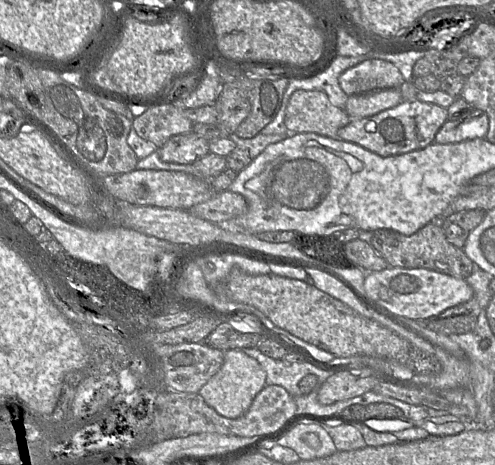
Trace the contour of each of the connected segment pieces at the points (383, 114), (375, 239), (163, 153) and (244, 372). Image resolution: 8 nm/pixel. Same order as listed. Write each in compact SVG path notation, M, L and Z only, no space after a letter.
M402 101L395 107L383 110L373 116L351 119L339 129L339 139L357 144L382 157L402 155L421 150L434 143L434 137L447 121L447 108L421 101Z
M439 221L430 222L409 236L393 230L377 229L372 231L369 244L387 261L388 267L428 269L452 277L465 279L475 270L475 266L477 266L466 256L463 249L457 248L447 241Z
M190 131L170 137L157 151L164 162L193 164L210 152L209 144L209 140Z
M241 349L224 352L224 362L218 372L199 390L208 406L219 415L235 419L247 412L256 395L265 387L266 372L252 357Z

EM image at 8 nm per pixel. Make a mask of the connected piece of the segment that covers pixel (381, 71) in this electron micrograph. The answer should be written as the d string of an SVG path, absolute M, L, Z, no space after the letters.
M369 59L345 70L339 84L348 95L363 94L382 89L400 88L404 78L391 62Z

